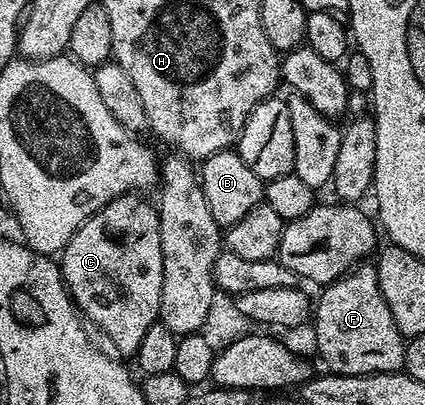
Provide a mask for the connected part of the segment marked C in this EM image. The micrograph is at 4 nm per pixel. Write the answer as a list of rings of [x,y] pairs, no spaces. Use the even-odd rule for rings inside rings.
[[[139,196],[113,198],[75,231],[61,253],[63,281],[75,307],[111,339],[120,357],[127,356],[123,358],[134,357],[145,330],[158,321],[161,302],[159,214],[152,201],[150,204]]]

